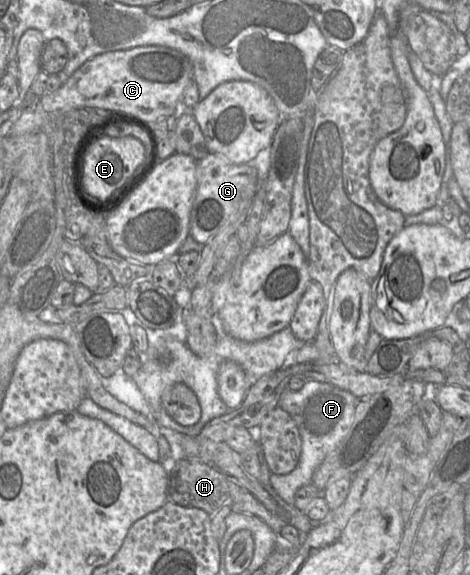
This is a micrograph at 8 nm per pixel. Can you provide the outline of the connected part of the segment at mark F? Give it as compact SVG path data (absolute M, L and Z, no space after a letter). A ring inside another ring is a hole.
M306 381L299 391L292 391L288 385L286 386L280 396L278 407L285 410L295 421L302 439L302 451L296 468L285 475L272 473L270 483L287 503L294 505L296 492L301 487L312 484L314 472L345 438L354 419L357 401L349 391L324 382Z

